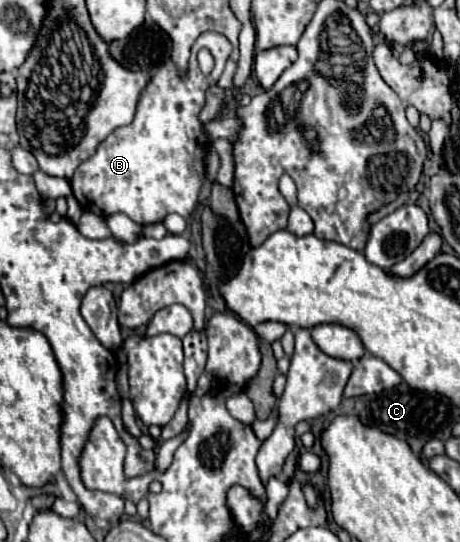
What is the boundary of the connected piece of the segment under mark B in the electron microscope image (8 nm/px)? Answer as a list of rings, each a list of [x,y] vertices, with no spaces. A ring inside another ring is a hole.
[[[206,31],[192,45],[192,55],[190,55],[186,73],[180,73],[172,61],[166,61],[164,65],[158,67],[158,71],[150,77],[148,85],[144,87],[144,91],[140,95],[134,121],[130,125],[120,127],[114,133],[110,133],[98,145],[96,153],[92,157],[88,157],[74,171],[74,175],[70,179],[70,187],[72,187],[72,195],[82,205],[82,209],[86,209],[94,215],[100,215],[100,217],[124,213],[138,225],[162,223],[168,213],[178,213],[184,219],[188,219],[192,215],[192,211],[198,203],[198,195],[202,191],[202,183],[206,179],[204,159],[206,159],[208,147],[210,147],[210,139],[204,133],[204,127],[202,127],[202,121],[198,119],[198,115],[200,115],[200,109],[204,107],[206,89],[218,81],[230,53],[232,53],[232,43],[222,33]],[[202,47],[206,47],[216,61],[210,77],[202,75],[198,61],[196,61],[196,55]]]

